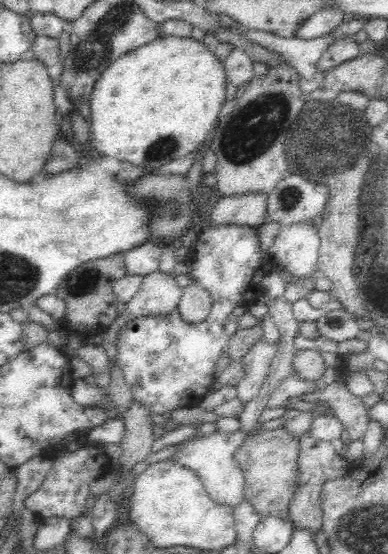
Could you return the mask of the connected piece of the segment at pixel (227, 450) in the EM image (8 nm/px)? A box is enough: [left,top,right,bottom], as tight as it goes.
[171,431,246,510]

